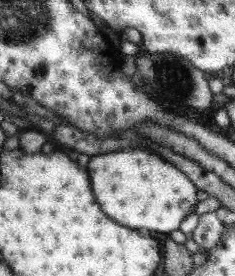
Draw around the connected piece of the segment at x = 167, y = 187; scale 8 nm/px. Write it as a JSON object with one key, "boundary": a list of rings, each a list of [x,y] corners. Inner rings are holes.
{"boundary":[[[123,149],[123,151],[111,151],[103,155],[93,155],[87,165],[89,175],[93,175],[93,191],[97,191],[97,203],[101,203],[101,211],[109,215],[111,219],[117,219],[117,223],[125,223],[125,227],[133,229],[147,229],[157,233],[169,233],[178,229],[181,220],[187,213],[193,213],[195,209],[195,187],[184,173],[171,162],[163,161],[161,157],[153,155],[146,149]]]}

